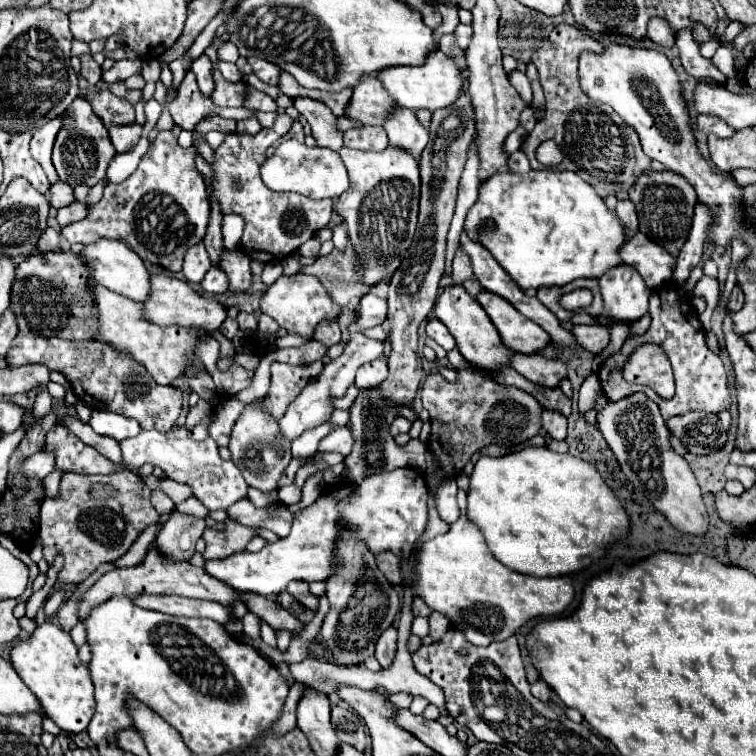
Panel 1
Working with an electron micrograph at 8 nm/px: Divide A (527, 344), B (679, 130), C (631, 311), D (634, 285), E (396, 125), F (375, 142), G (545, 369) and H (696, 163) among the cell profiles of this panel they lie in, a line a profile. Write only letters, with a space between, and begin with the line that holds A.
A
B H
C D
E
F
G

